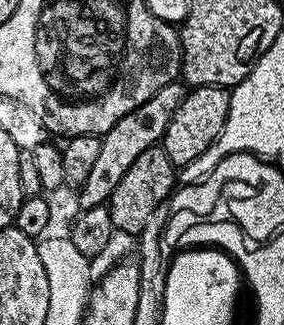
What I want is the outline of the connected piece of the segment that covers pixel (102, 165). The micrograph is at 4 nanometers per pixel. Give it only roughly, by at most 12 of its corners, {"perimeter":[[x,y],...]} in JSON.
{"perimeter":[[157,89],[102,135],[77,191],[83,211],[106,204],[129,165],[162,140],[184,94]]}

